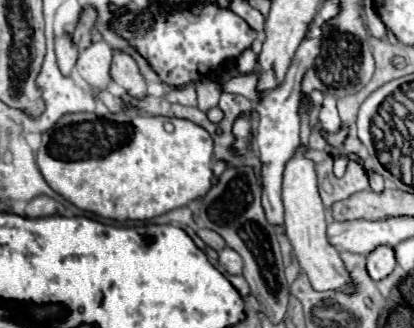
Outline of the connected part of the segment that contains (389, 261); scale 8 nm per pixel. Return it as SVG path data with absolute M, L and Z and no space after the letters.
M378 246L376 250L372 250L368 254L366 270L368 270L372 280L386 278L394 270L394 266L396 266L396 256L394 256L394 250L390 246Z

